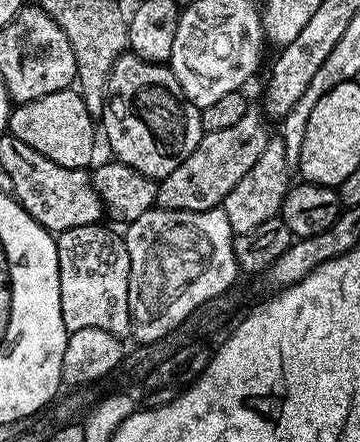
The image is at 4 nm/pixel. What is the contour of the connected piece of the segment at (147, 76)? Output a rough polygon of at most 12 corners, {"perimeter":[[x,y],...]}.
{"perimeter":[[123,53],[101,130],[156,180],[205,133],[170,65]]}

